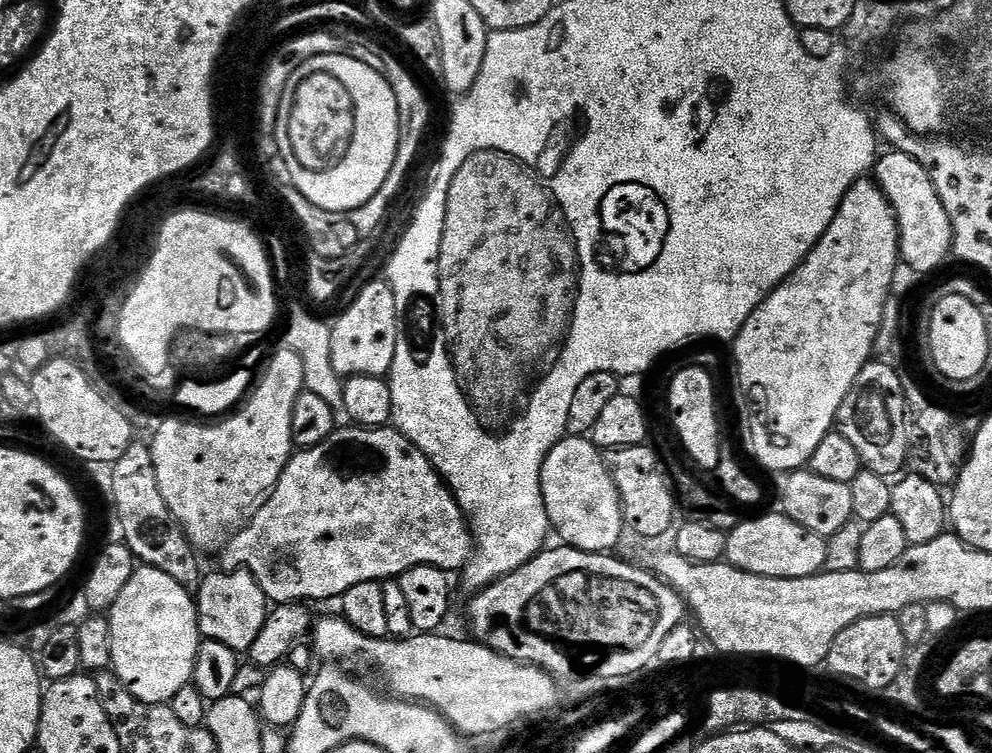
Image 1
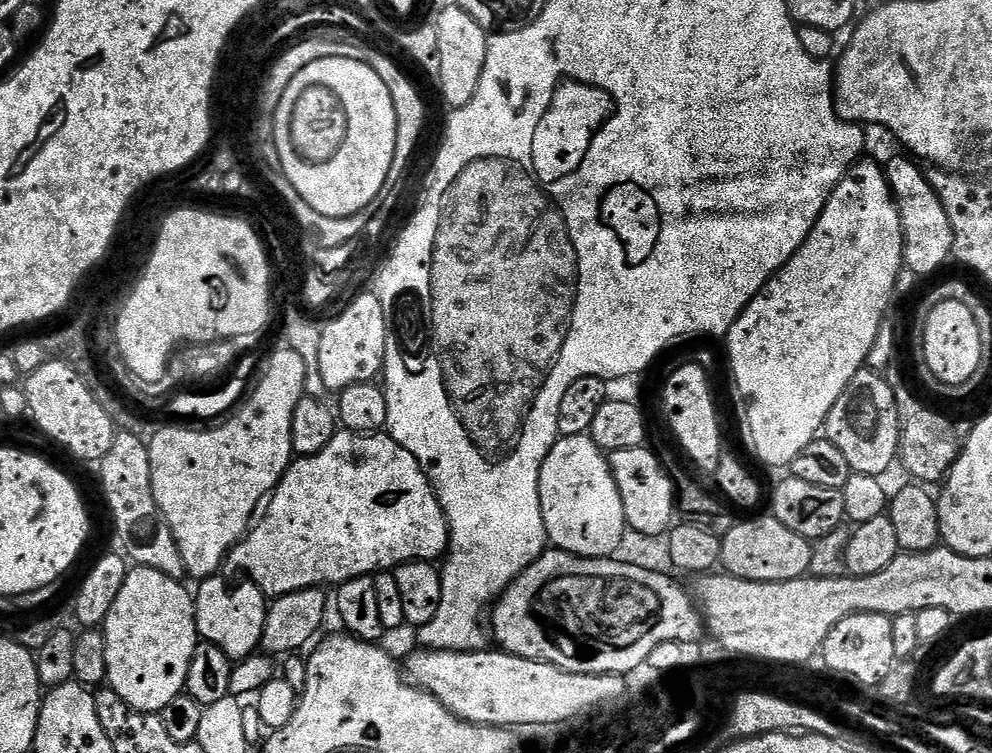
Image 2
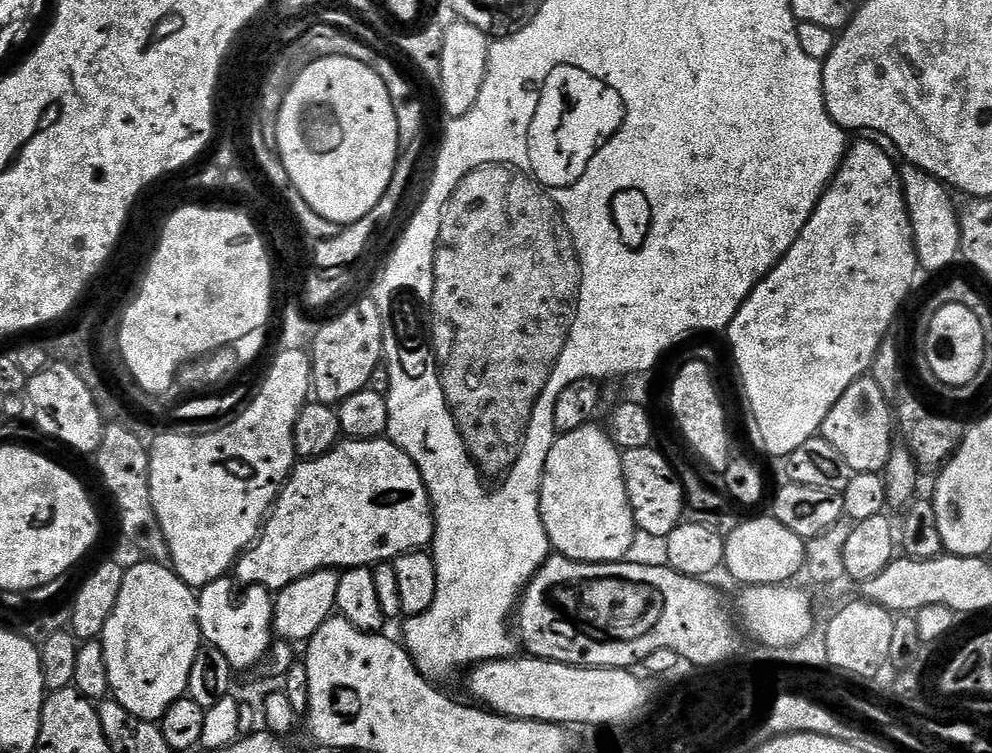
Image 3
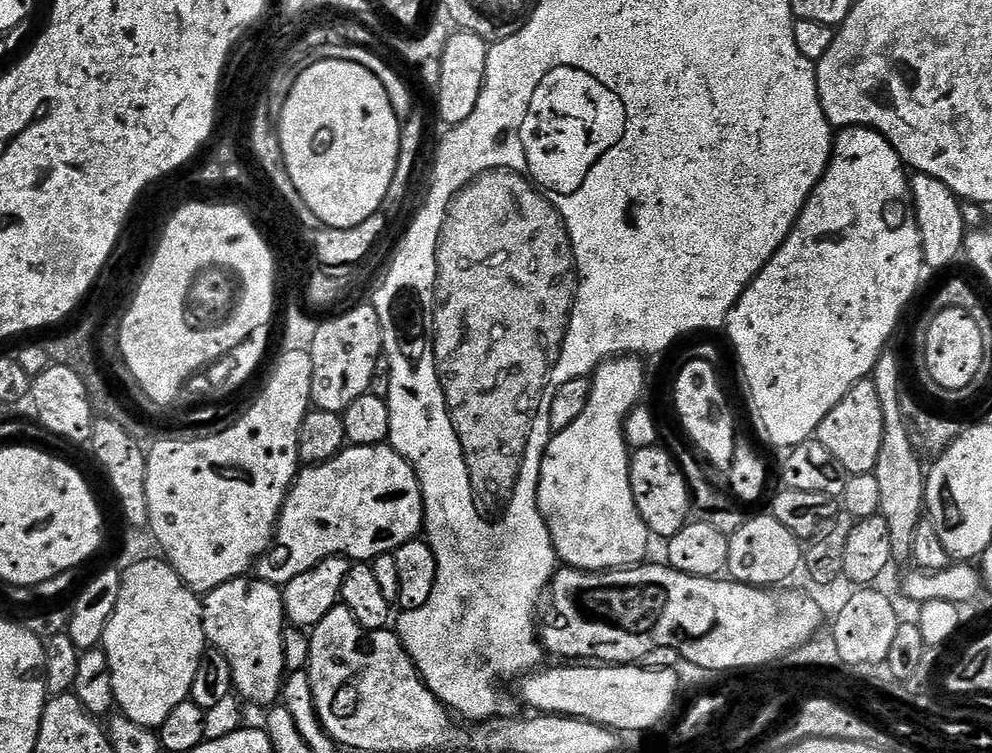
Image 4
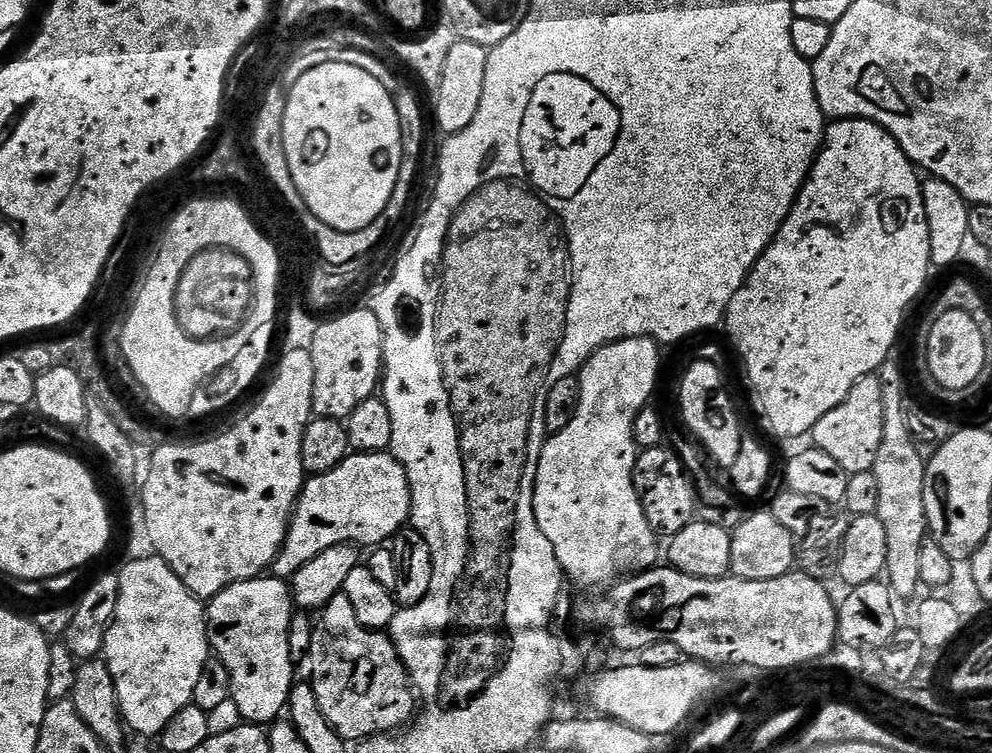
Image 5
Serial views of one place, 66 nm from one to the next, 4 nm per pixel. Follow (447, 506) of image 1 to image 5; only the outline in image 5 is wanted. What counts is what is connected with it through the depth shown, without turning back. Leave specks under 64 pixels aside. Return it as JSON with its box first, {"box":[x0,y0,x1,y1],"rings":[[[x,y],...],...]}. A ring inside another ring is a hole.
{"box":[270,452,412,578],"rings":[[[358,452],[350,454],[334,470],[326,474],[308,476],[300,490],[300,498],[296,501],[296,510],[292,521],[288,523],[288,533],[280,553],[276,556],[270,569],[271,575],[277,578],[295,576],[310,558],[318,558],[322,550],[330,550],[330,546],[339,544],[355,544],[365,546],[384,546],[393,536],[403,532],[412,514],[412,491],[406,478],[406,470],[388,452]]]}

